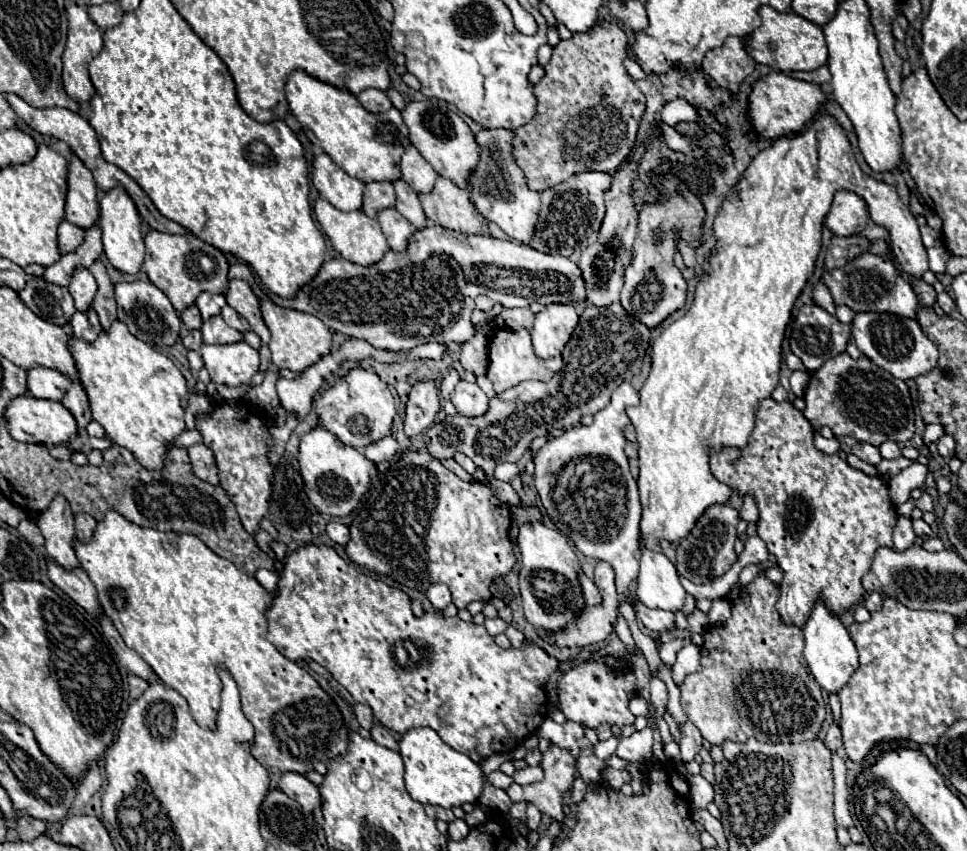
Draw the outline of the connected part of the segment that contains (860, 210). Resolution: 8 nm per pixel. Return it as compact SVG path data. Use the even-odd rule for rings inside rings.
M837 191L825 217L833 235L859 235L867 225L867 203L853 191Z

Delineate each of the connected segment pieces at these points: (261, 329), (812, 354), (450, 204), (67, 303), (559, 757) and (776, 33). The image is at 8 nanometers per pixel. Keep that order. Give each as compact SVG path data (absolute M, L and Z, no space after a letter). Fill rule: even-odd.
M231 279L229 281L229 291L225 295L227 303L239 313L243 315L251 329L259 335L261 339L261 349L259 349L259 355L261 355L261 371L267 371L267 365L271 361L271 353L269 353L269 329L261 317L261 311L259 311L259 297L253 293L253 289L241 281L241 279Z
M803 305L791 325L791 351L805 363L809 371L817 371L825 361L843 353L849 341L849 329L819 305Z
M437 177L433 193L421 197L421 205L425 215L445 229L467 235L489 235L485 217L479 215L469 197L469 191L457 189L445 177Z
M35 277L29 285L19 293L21 301L41 319L55 325L67 325L75 313L73 297L65 287L49 285Z
M549 747L549 751L543 753L541 767L545 771L545 777L541 783L522 786L521 791L518 791L518 784L513 783L507 795L511 797L511 801L533 803L551 821L561 821L565 817L563 795L571 789L577 773L575 759L569 757L565 749Z
M761 7L761 27L753 31L753 41L749 43L749 53L755 55L757 63L771 65L783 73L787 71L813 71L827 63L827 45L823 37L823 29L805 17L787 11L779 13L773 7Z

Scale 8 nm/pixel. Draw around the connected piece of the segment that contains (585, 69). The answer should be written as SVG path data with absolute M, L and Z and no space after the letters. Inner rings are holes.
M599 21L591 31L575 33L569 41L561 41L553 49L551 61L545 65L545 75L533 89L537 97L535 115L529 123L513 131L511 155L523 171L529 189L543 193L583 171L613 173L613 169L629 157L645 111L645 97L623 65L627 45L627 35L619 25L613 21Z

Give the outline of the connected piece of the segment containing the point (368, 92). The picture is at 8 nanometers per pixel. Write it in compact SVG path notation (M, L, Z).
M365 89L357 95L357 101L369 111L369 113L385 113L391 109L389 97L379 89Z

